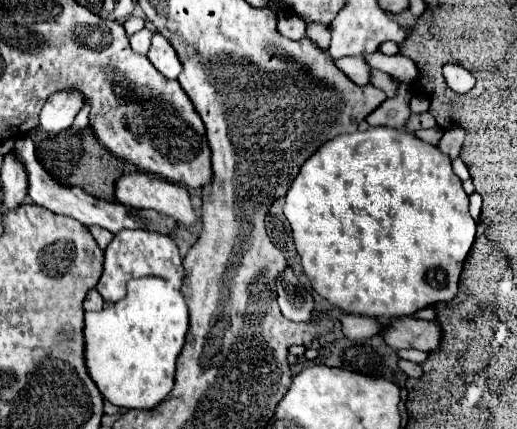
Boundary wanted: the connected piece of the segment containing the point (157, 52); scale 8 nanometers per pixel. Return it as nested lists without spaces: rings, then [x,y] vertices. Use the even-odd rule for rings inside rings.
[[[159,33],[153,35],[151,49],[149,49],[147,57],[155,65],[155,69],[159,73],[163,73],[167,79],[177,79],[179,77],[179,73],[181,73],[179,57],[175,55],[175,49],[171,47],[171,43],[163,35],[159,35]]]

